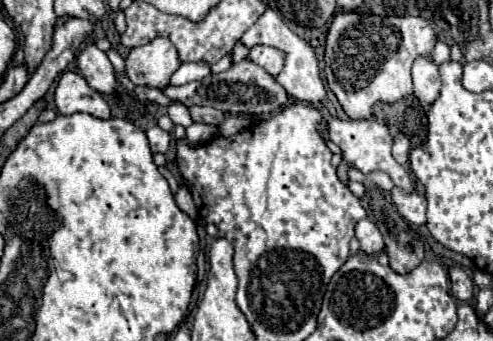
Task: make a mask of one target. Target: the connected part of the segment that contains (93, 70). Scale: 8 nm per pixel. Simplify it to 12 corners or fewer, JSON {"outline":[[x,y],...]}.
{"outline":[[93,41],[77,53],[89,87],[115,95],[117,79],[107,53]]}

